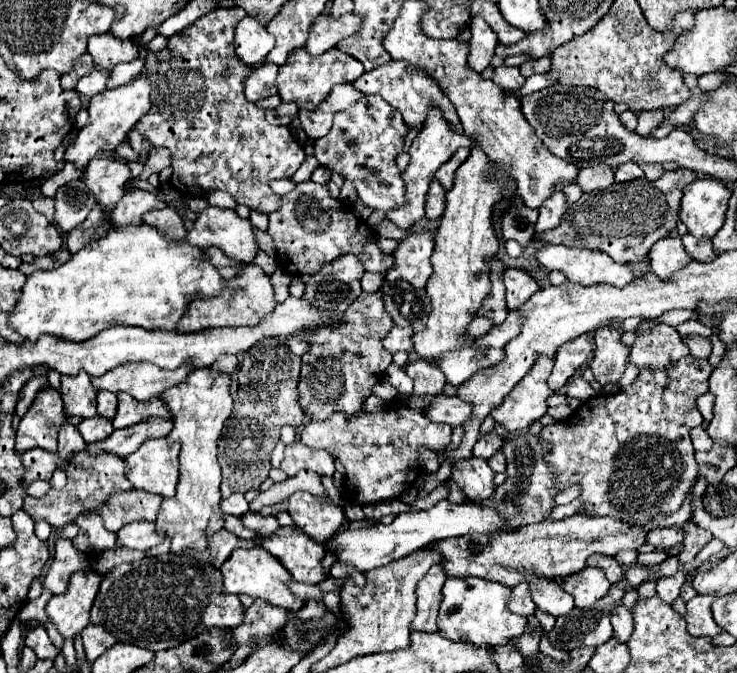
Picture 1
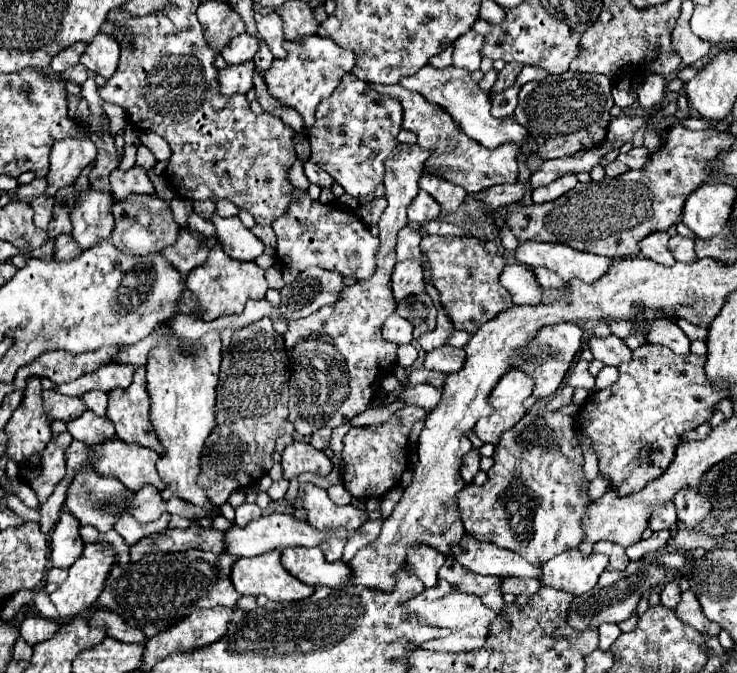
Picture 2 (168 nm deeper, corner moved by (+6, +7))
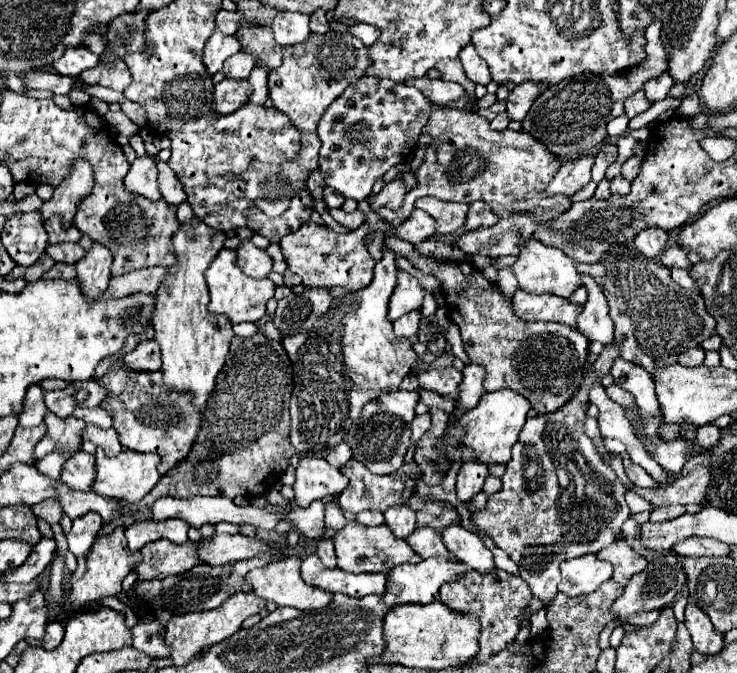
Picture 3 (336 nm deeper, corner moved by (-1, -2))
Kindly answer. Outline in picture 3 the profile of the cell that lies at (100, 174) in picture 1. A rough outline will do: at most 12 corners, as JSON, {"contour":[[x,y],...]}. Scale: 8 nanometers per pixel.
{"contour":[[92,243],[76,263],[88,295],[100,295],[110,281],[112,251]]}

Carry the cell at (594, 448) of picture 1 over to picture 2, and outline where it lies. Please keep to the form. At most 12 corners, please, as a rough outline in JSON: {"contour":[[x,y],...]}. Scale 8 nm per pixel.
{"contour":[[645,344],[581,408],[601,474],[639,492],[707,422],[705,356]]}

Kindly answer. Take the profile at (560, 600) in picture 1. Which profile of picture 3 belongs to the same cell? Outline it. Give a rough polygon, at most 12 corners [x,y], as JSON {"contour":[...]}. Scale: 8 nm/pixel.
{"contour":[[452,525],[442,539],[470,569],[496,573],[494,555],[476,533]]}

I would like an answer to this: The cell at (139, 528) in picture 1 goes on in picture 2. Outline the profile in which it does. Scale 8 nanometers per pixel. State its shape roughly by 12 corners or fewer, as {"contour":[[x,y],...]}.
{"contour":[[121,514],[113,528],[129,546],[167,530],[171,514],[141,524]]}

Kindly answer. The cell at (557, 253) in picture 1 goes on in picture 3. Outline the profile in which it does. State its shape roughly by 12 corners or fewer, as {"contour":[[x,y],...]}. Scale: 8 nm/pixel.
{"contour":[[540,241],[512,269],[532,293],[570,297],[582,287],[576,261]]}

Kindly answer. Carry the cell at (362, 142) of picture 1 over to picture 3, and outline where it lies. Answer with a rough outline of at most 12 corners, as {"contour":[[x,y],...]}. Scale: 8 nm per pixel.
{"contour":[[362,77],[320,119],[320,171],[368,199],[416,147],[430,105]]}

